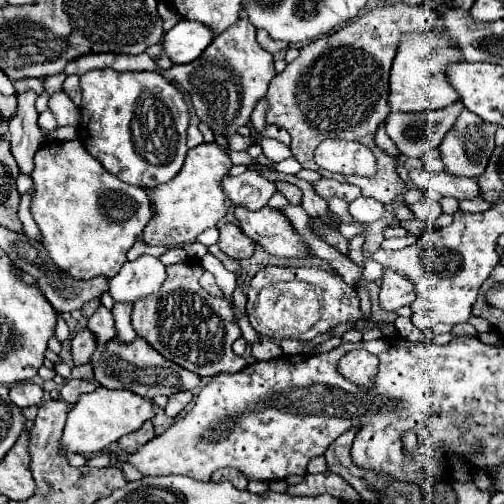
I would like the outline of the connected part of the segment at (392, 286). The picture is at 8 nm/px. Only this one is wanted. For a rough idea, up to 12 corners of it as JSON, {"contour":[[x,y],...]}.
{"contour":[[387,267],[381,275],[379,301],[397,311],[415,301],[415,285]]}

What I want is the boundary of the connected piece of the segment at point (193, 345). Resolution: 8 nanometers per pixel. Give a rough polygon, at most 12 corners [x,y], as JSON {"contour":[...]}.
{"contour":[[197,259],[167,267],[133,303],[135,333],[201,377],[247,361],[227,299],[199,285]]}

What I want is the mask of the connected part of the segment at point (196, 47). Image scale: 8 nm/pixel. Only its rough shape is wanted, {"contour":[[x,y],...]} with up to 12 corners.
{"contour":[[181,19],[161,43],[173,63],[191,63],[213,37]]}

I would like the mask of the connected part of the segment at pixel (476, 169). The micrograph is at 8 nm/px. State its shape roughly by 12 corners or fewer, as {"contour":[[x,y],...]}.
{"contour":[[463,111],[439,145],[443,171],[477,177],[497,127]]}

